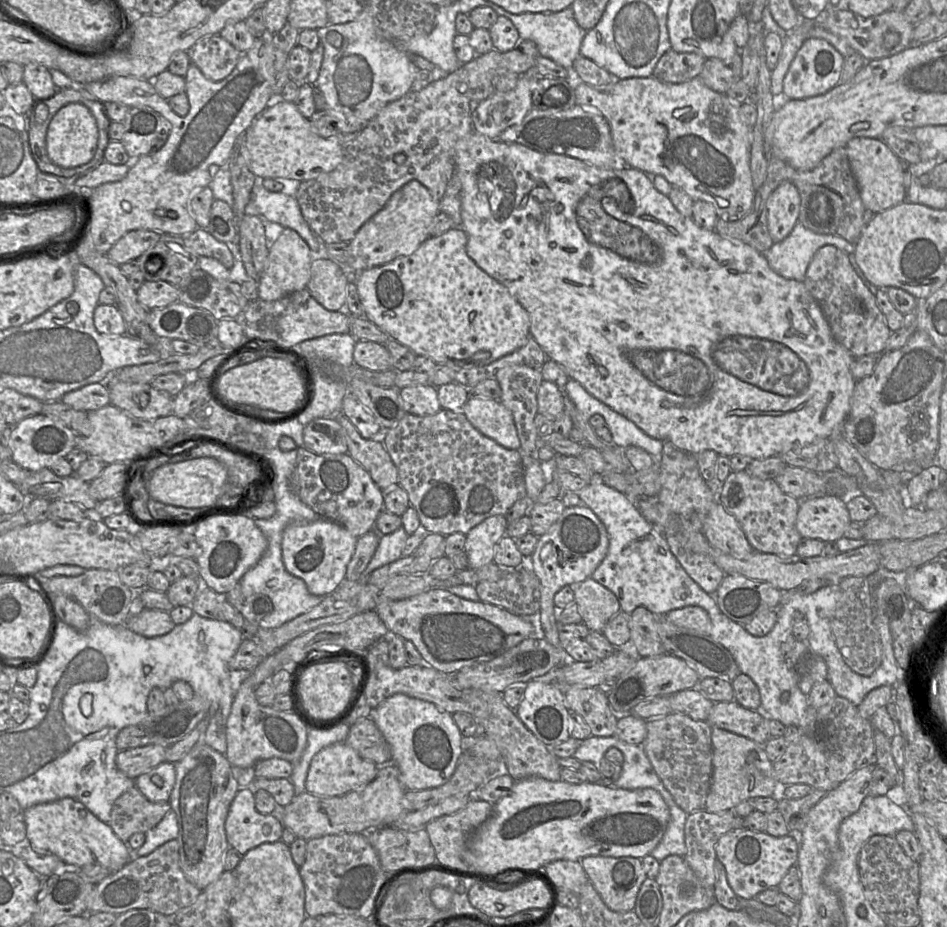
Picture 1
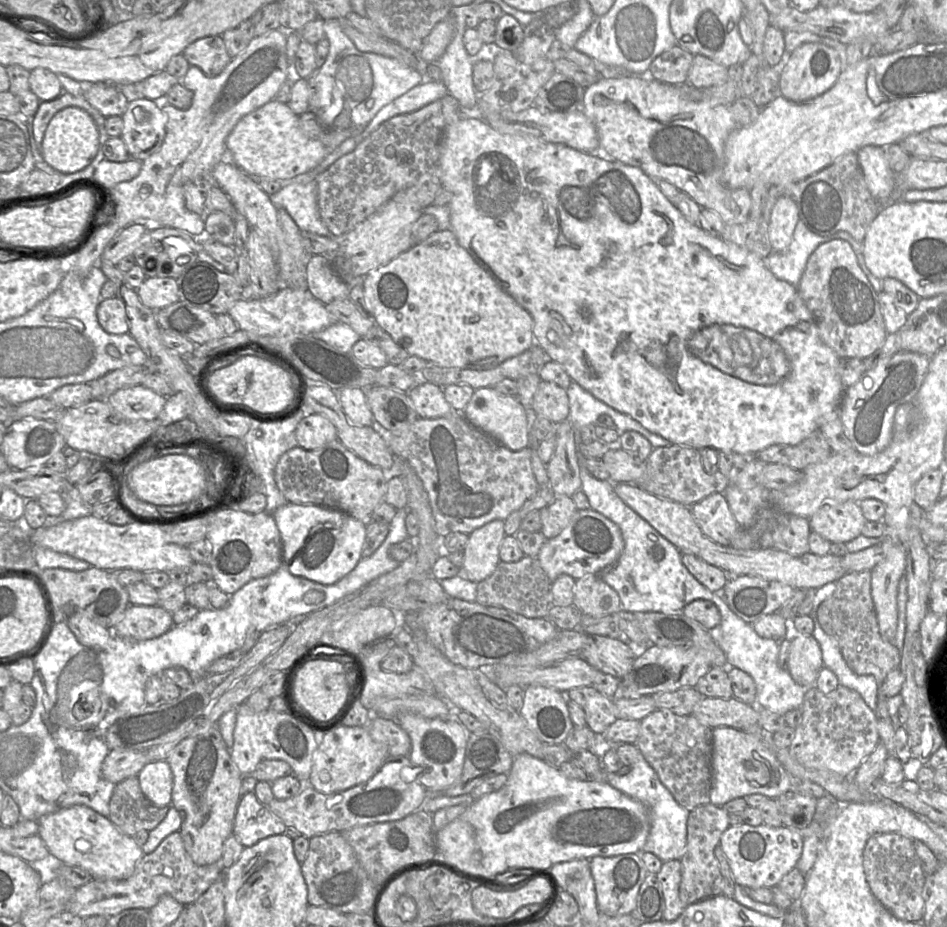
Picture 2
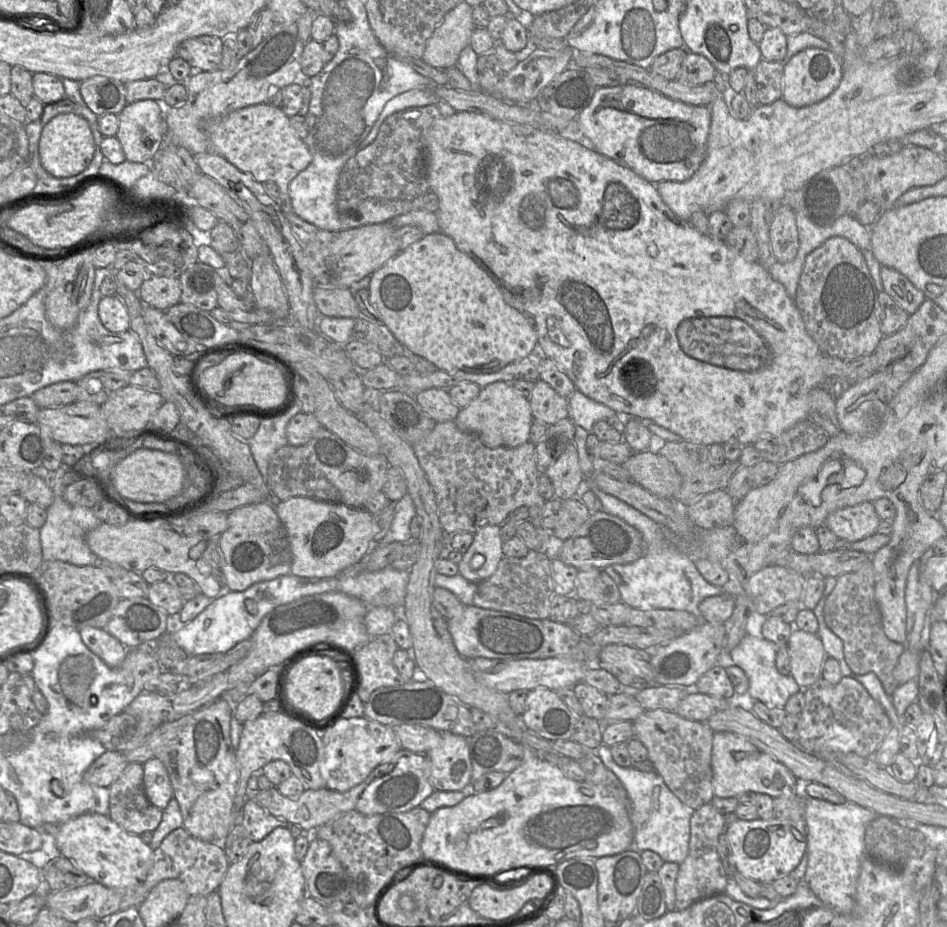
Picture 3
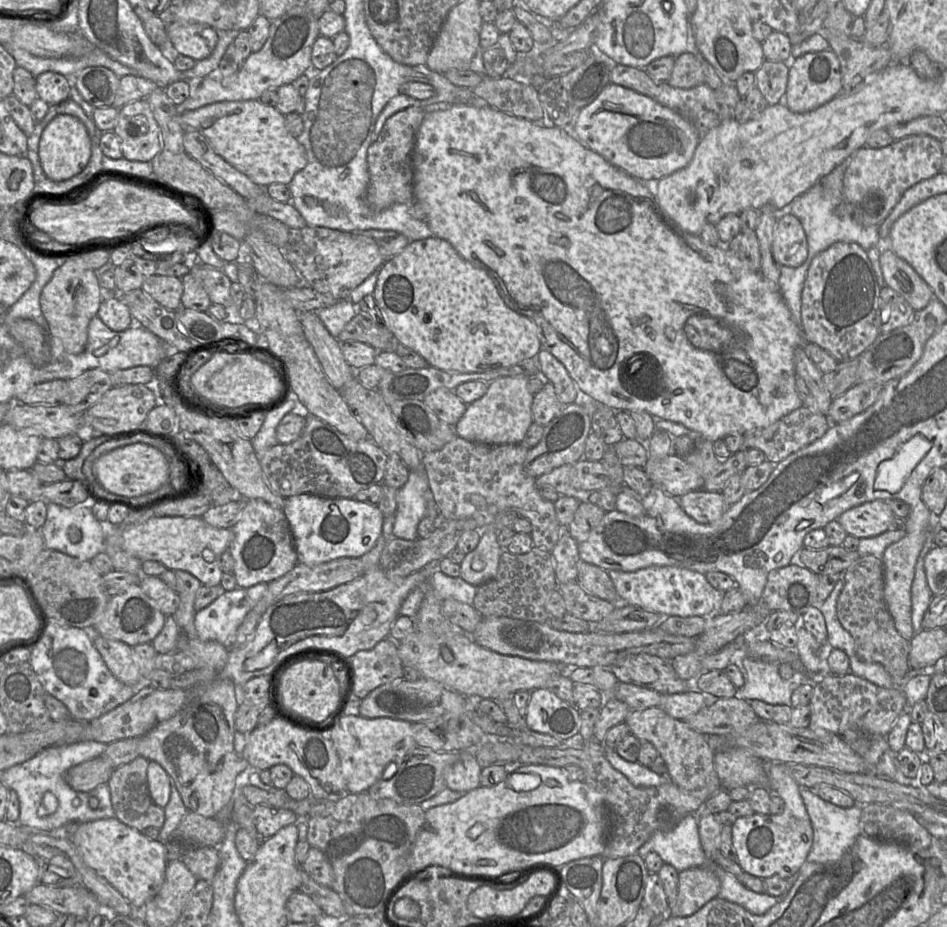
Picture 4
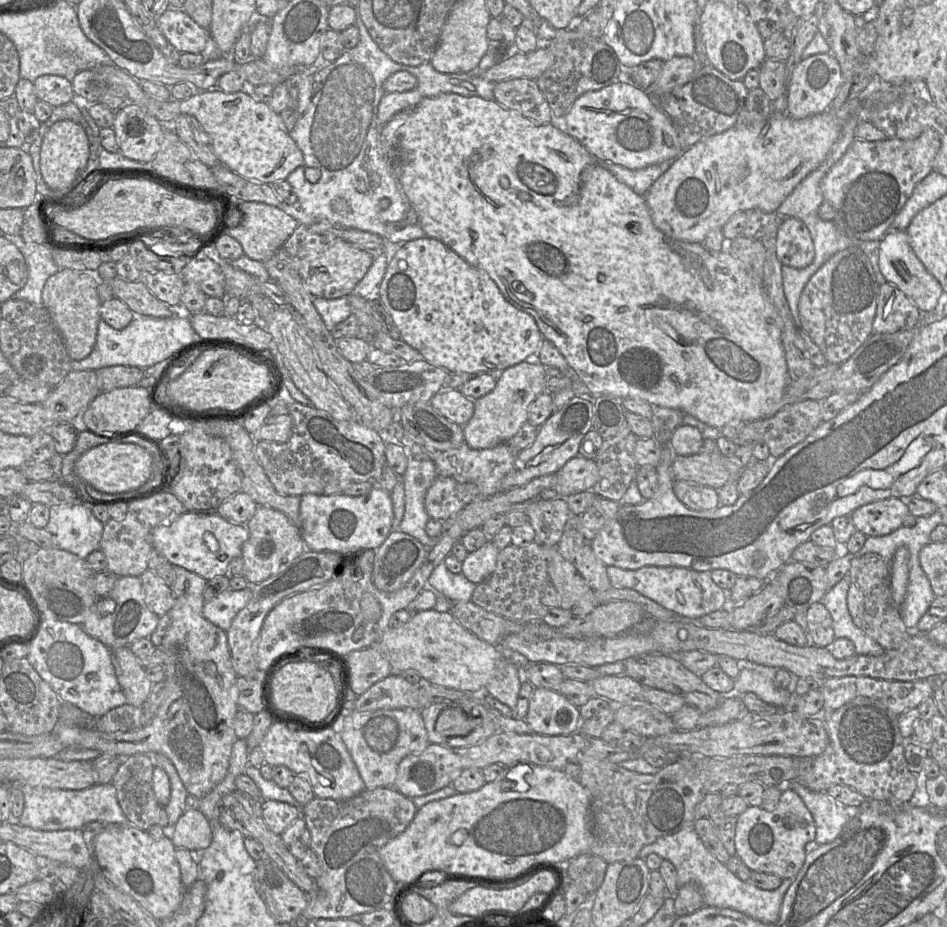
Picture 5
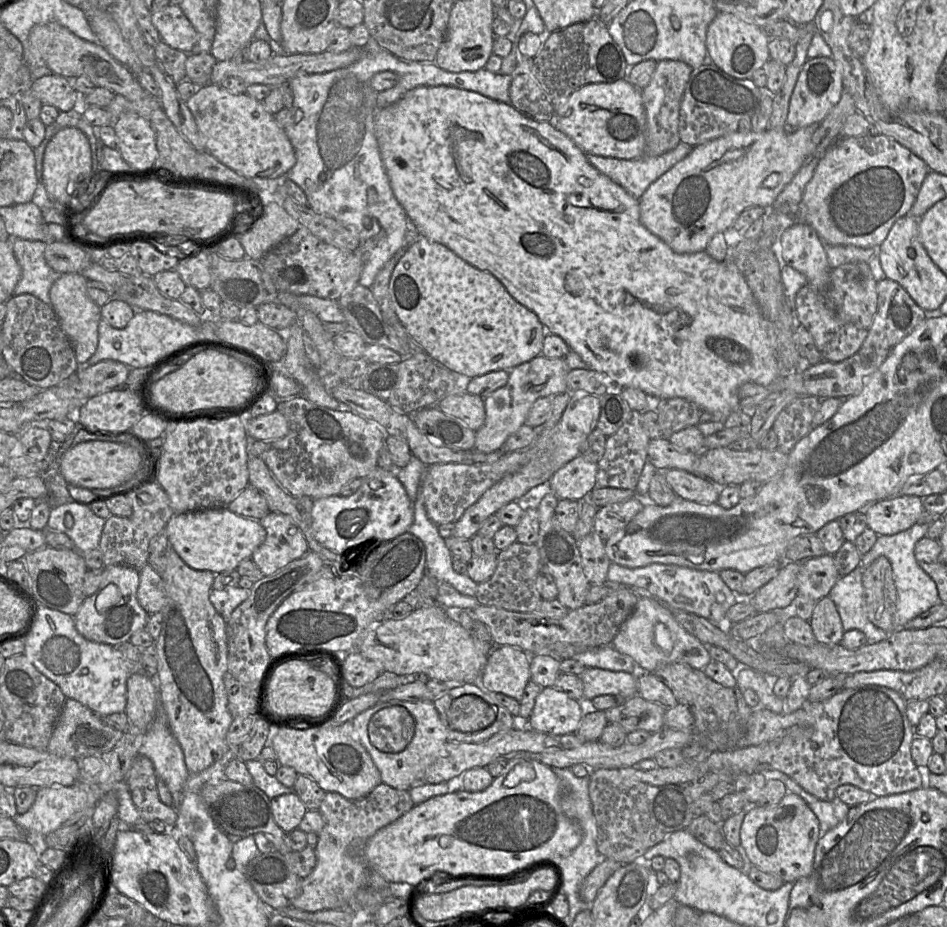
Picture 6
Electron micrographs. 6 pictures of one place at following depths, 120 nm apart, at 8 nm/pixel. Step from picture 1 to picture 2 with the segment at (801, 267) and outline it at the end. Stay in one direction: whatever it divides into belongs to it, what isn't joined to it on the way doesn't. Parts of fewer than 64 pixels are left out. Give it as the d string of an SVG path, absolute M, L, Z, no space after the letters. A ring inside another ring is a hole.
M798 220L787 249L781 252L772 252L764 259L766 267L776 278L786 281L798 289L800 278L810 254L820 244L835 239L847 241L856 254L863 252L863 242L857 241L845 231L820 236L811 232L802 221Z

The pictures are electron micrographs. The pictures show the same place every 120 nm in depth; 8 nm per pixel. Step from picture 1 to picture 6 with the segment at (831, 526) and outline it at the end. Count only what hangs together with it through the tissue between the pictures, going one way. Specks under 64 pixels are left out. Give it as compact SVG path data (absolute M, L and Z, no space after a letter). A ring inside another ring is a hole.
M895 495L865 509L867 527L879 535L895 535L915 525L924 511L922 498Z

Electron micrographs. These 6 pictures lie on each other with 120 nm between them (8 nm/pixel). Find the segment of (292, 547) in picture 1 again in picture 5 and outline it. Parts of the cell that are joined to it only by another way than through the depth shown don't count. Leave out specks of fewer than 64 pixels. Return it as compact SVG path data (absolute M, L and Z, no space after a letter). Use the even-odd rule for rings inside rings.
M374 486L366 495L345 494L301 496L301 535L308 550L354 555L362 550L377 550L392 531L391 493Z

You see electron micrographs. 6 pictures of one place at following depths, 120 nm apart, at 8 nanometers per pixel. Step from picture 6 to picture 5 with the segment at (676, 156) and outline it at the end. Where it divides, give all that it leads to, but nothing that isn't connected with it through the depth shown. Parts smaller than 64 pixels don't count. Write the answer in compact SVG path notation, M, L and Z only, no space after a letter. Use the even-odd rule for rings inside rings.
M675 159L666 160L660 164L631 170L619 165L600 161L620 182L627 185L633 192L645 196L652 184L673 164Z

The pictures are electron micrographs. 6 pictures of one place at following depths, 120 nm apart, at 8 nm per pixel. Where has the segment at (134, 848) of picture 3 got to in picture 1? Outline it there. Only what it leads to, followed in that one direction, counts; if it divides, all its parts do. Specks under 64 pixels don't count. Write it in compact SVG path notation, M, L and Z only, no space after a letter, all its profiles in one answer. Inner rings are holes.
M72 798L36 804L23 810L22 817L29 844L41 852L56 855L69 867L96 864L116 872L133 857L128 845L115 835L107 823L100 821L81 802Z

